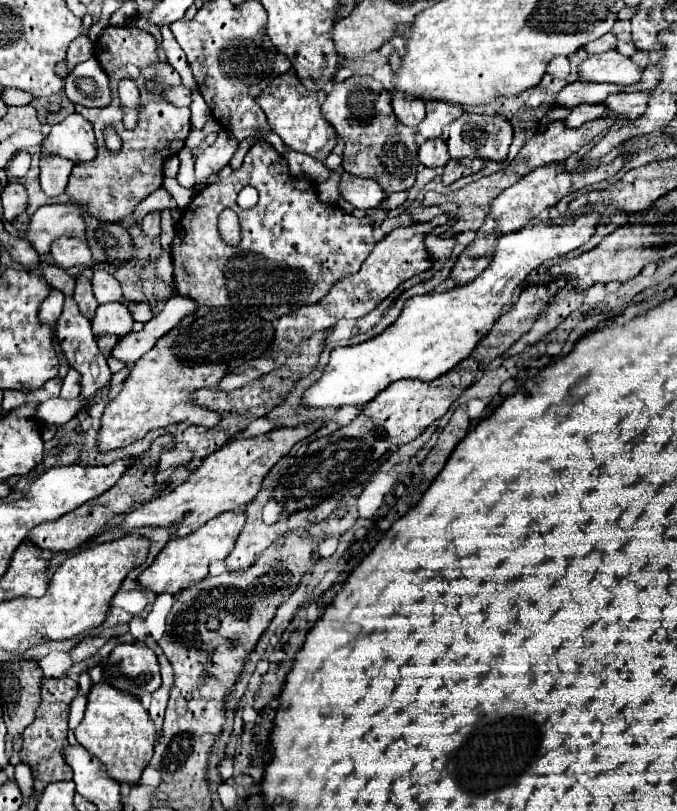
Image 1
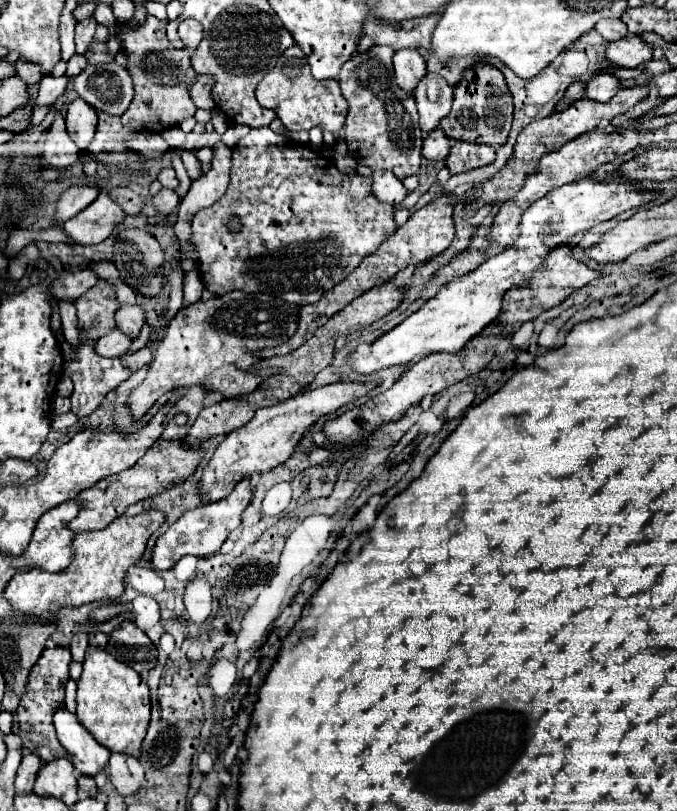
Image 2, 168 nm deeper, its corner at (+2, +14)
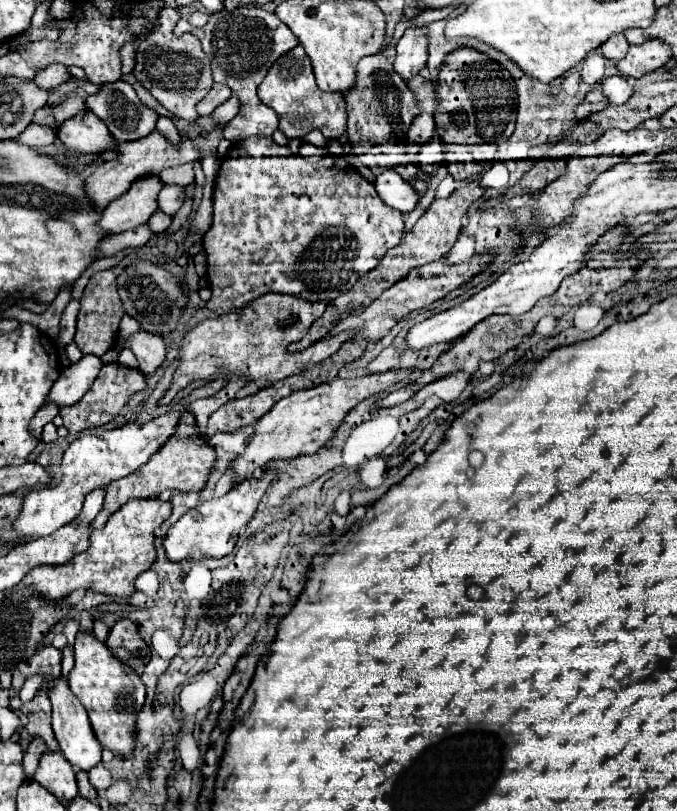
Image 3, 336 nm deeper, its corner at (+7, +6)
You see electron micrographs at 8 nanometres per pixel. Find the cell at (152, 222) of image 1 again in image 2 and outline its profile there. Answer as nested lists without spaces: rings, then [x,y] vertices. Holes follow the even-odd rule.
[[[161,188],[161,190],[159,190],[159,194],[153,198],[153,204],[155,204],[155,208],[157,208],[161,214],[169,216],[169,214],[177,208],[179,200],[181,200],[181,198],[177,196],[177,192],[175,192],[175,190]]]

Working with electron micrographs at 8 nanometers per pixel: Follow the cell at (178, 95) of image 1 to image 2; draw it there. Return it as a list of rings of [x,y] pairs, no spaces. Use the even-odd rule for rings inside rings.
[[[199,76],[197,82],[191,86],[191,100],[195,102],[197,108],[203,108],[203,110],[215,108],[215,102],[211,98],[213,84],[215,84],[215,80],[211,80],[211,76]]]

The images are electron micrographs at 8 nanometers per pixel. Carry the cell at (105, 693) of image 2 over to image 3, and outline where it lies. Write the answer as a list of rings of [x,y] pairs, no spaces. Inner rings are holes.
[[[78,632],[74,644],[74,668],[70,672],[68,684],[80,704],[86,708],[92,730],[98,742],[112,750],[116,756],[130,758],[136,744],[136,718],[144,706],[144,684],[132,668],[122,666],[114,656],[110,656],[106,644],[98,642],[92,634]]]

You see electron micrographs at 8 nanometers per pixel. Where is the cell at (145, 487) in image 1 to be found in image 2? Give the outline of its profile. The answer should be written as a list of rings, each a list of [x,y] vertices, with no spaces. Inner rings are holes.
[[[177,414],[167,422],[161,438],[145,452],[145,456],[133,468],[103,478],[93,488],[79,494],[79,500],[83,500],[87,506],[77,514],[75,520],[71,520],[69,528],[73,532],[101,530],[107,524],[111,524],[117,516],[121,516],[131,504],[157,496],[163,490],[187,480],[203,460],[203,450],[193,450],[183,446],[183,436],[187,436],[187,414]]]

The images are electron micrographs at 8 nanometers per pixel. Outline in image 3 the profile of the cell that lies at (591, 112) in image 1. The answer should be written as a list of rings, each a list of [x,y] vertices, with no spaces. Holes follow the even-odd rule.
[[[622,76],[604,78],[600,82],[600,86],[602,86],[602,94],[608,98],[610,104],[624,104],[628,100],[628,96],[632,96],[632,92],[634,92],[628,78],[622,78]]]

